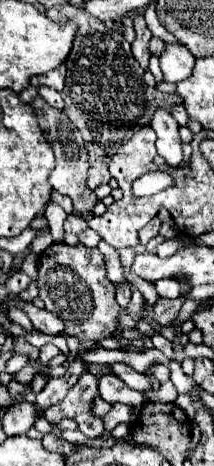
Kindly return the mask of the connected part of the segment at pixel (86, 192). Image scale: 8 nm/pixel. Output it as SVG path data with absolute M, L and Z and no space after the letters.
M37 96L33 102L33 112L39 116L39 124L41 128L45 130L45 138L47 142L53 146L55 150L55 158L57 158L57 166L53 168L51 176L49 176L49 182L51 186L61 192L61 194L67 194L71 200L73 200L73 206L75 206L75 214L79 216L85 216L89 218L93 214L93 206L97 204L97 198L93 194L93 190L87 188L87 168L89 168L89 162L87 162L87 150L85 150L85 144L83 144L83 138L79 134L79 130L73 126L73 122L65 116L63 110L57 110L53 106L49 106L41 96Z

